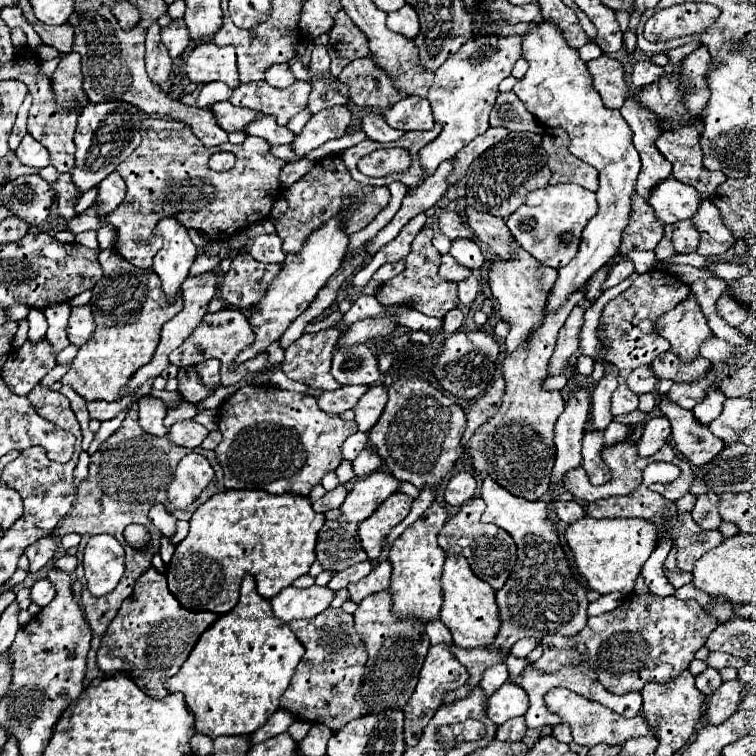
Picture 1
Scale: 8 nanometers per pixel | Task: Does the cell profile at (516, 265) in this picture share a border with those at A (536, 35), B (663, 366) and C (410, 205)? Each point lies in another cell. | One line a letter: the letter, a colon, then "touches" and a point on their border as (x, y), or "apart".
A: touches (551, 288)
B: apart
C: apart

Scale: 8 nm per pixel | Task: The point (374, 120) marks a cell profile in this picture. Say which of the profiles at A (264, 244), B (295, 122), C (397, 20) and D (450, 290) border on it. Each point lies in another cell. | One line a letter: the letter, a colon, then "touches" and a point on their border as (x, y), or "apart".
A: apart
B: apart
C: apart
D: apart

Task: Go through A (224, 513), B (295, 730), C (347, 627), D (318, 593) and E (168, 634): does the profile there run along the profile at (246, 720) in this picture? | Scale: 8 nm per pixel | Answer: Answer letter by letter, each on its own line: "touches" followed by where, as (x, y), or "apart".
A: touches (237, 600)
B: apart
C: touches (297, 664)
D: touches (275, 615)
E: touches (189, 654)

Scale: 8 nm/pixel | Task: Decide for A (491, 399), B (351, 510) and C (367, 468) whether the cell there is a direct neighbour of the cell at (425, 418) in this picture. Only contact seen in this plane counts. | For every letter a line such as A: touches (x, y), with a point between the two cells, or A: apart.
A: touches (465, 426)
B: touches (392, 475)
C: touches (377, 453)

